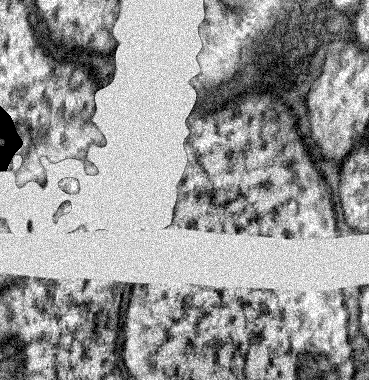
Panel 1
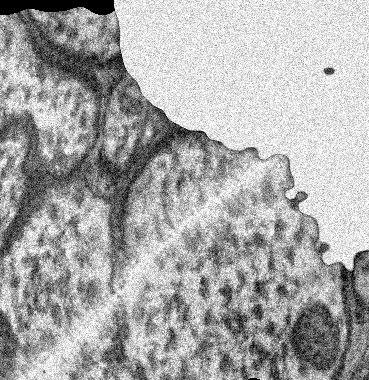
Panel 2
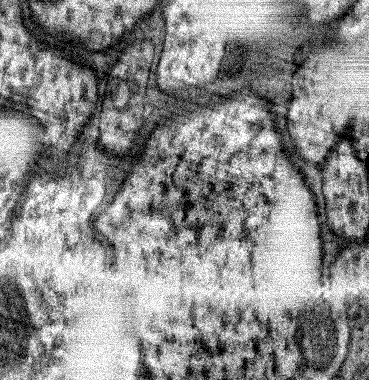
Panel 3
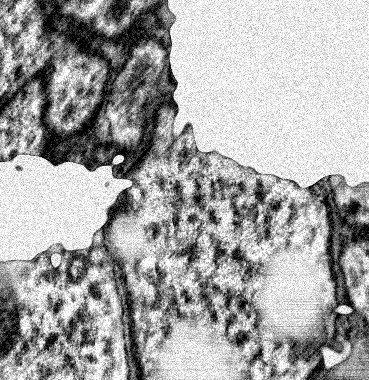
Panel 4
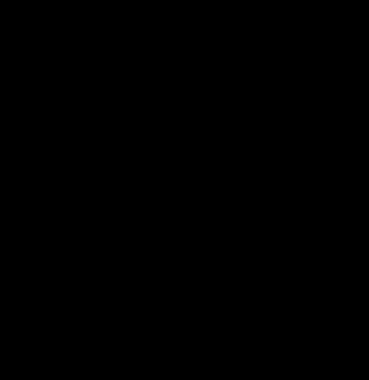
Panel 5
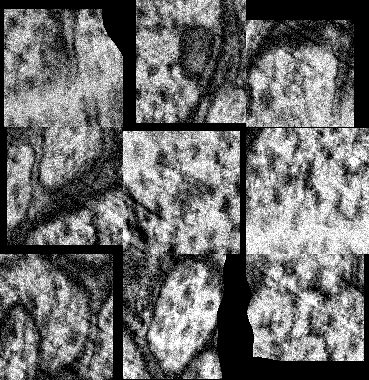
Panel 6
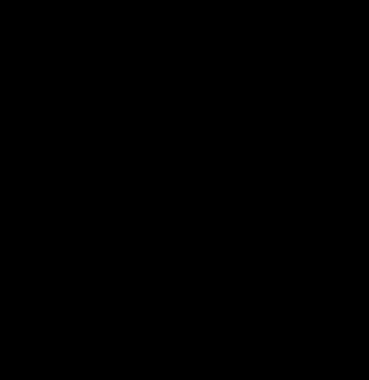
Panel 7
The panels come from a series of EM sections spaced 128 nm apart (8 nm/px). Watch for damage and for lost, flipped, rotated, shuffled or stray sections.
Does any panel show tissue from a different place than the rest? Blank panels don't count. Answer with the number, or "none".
none

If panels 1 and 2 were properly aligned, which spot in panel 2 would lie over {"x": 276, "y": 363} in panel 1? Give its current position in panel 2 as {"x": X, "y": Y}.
{"x": 276, "y": 341}

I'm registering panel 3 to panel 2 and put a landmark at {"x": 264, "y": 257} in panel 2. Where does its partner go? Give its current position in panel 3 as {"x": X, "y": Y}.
{"x": 245, "y": 266}

